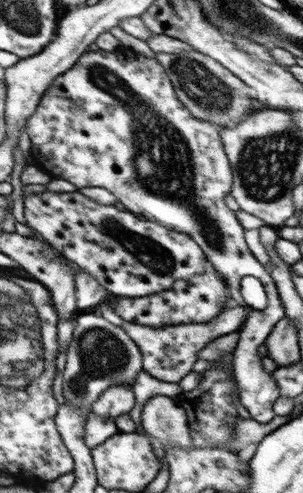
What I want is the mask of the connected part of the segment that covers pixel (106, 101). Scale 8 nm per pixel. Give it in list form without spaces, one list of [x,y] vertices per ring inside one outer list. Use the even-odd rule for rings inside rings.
[[[91,48],[91,51],[85,51],[80,59],[70,68],[68,71],[58,75],[54,78],[54,81],[50,84],[50,87],[43,93],[41,100],[38,102],[37,108],[34,110],[34,113],[28,118],[25,131],[31,139],[31,151],[34,151],[34,159],[36,159],[36,151],[40,153],[42,159],[36,159],[42,163],[42,171],[46,171],[48,174],[53,177],[58,177],[70,181],[72,185],[75,185],[77,188],[81,187],[101,187],[110,191],[114,194],[114,197],[118,201],[118,205],[123,209],[131,212],[132,214],[142,215],[144,219],[150,222],[158,223],[162,227],[167,229],[181,232],[182,234],[190,235],[190,238],[202,249],[202,252],[205,254],[205,259],[213,269],[218,271],[220,276],[224,277],[226,280],[226,286],[228,286],[228,292],[230,292],[230,298],[232,302],[242,307],[247,307],[247,317],[243,321],[243,326],[239,330],[240,337],[238,346],[233,351],[234,361],[233,364],[233,375],[237,384],[239,402],[246,408],[246,411],[250,413],[251,418],[256,420],[258,423],[265,424],[269,421],[272,421],[276,417],[273,405],[274,402],[280,397],[280,392],[276,382],[274,381],[273,374],[268,373],[264,368],[262,368],[262,358],[258,355],[258,347],[263,345],[266,337],[272,331],[272,328],[285,317],[285,309],[283,308],[283,303],[280,300],[280,295],[278,294],[278,289],[276,284],[274,284],[273,278],[268,273],[268,270],[260,263],[258,259],[250,253],[247,242],[245,241],[245,229],[238,222],[236,213],[229,209],[224,202],[224,197],[231,193],[231,187],[233,182],[233,171],[227,158],[221,135],[219,134],[219,128],[216,127],[213,123],[203,120],[202,118],[197,118],[180,100],[176,95],[173,83],[170,81],[169,75],[166,73],[166,70],[162,67],[162,64],[156,58],[148,58],[144,54],[138,54],[134,52],[131,48],[119,48],[115,51],[104,51],[102,49]],[[78,104],[79,109],[74,109],[74,105]],[[251,276],[255,279],[261,281],[264,285],[264,290],[266,295],[268,295],[267,306],[258,311],[257,309],[252,309],[248,306],[247,303],[242,300],[242,294],[240,294],[240,283],[244,277]]]

